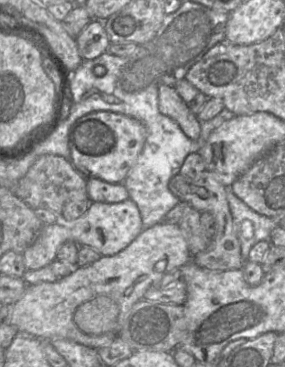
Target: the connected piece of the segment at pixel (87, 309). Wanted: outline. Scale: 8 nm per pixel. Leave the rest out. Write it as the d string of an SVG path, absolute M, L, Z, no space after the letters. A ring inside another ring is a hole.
M99 296L81 304L75 311L74 320L84 333L101 335L110 330L118 314L118 306L112 299Z

